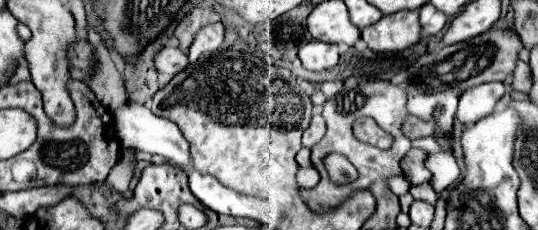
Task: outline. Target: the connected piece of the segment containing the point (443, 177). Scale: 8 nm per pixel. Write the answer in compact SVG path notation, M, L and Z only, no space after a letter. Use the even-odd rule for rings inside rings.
M418 138L412 142L416 148L424 148L428 152L428 170L432 172L432 188L440 194L450 184L454 184L460 176L460 168L456 164L456 158L450 152L444 152L436 138Z

